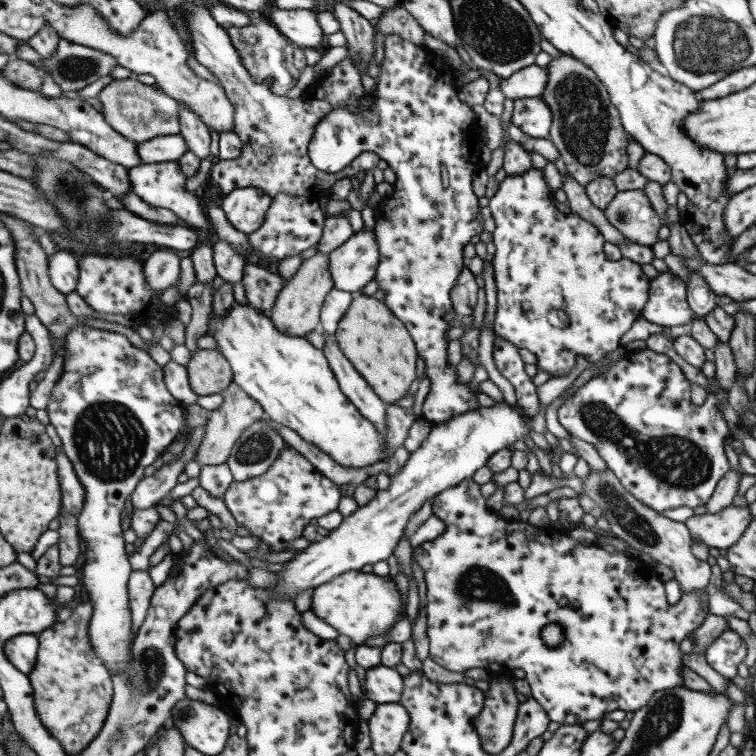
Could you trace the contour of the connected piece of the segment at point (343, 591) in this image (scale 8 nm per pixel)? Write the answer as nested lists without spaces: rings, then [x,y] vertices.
[[[350,571],[335,576],[326,584],[317,586],[312,594],[310,612],[314,612],[318,618],[322,618],[326,624],[336,628],[339,634],[349,636],[357,645],[345,652],[345,658],[349,665],[355,666],[355,652],[359,646],[364,645],[366,639],[372,636],[382,635],[391,627],[402,612],[406,612],[406,604],[402,594],[396,586],[396,582],[390,577],[382,577],[377,574],[363,571]]]

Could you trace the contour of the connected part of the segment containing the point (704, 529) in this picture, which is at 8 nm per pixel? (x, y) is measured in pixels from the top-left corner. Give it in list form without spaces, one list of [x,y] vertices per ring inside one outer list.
[[[747,504],[741,508],[728,506],[716,514],[692,516],[685,522],[691,540],[704,542],[709,548],[730,548],[746,531],[750,523]]]

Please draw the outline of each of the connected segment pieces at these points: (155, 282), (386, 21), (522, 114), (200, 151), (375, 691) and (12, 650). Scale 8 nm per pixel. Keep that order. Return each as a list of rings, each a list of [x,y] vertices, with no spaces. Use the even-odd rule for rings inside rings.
[[[175,249],[154,251],[144,262],[144,276],[154,292],[164,292],[179,279],[180,258]]]
[[[404,7],[386,9],[378,20],[378,31],[385,37],[400,36],[418,46],[427,46],[426,32]]]
[[[542,97],[521,98],[513,102],[512,123],[524,133],[546,139],[552,126],[552,109]]]
[[[180,104],[180,134],[186,140],[190,149],[198,158],[204,159],[212,156],[210,152],[210,130],[202,121],[202,117]]]
[[[380,665],[366,670],[362,692],[377,704],[400,703],[404,679],[394,668]]]
[[[20,634],[8,640],[5,645],[6,657],[20,672],[30,674],[39,650],[39,639],[33,634]]]

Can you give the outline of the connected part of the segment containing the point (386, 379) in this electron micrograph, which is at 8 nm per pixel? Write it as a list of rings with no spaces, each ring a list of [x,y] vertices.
[[[356,292],[334,335],[344,356],[385,404],[405,397],[416,379],[419,354],[406,325],[382,299]]]

